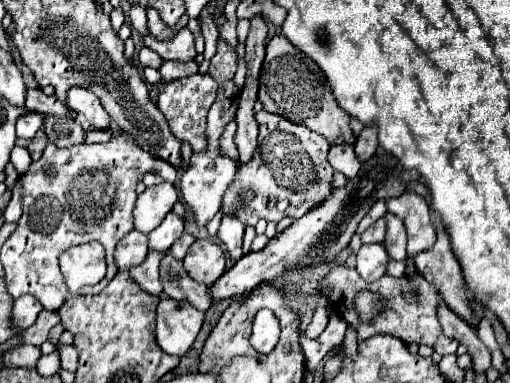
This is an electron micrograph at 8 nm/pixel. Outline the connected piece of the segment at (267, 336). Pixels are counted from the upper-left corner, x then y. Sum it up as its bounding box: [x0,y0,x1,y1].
[252,309,280,353]

